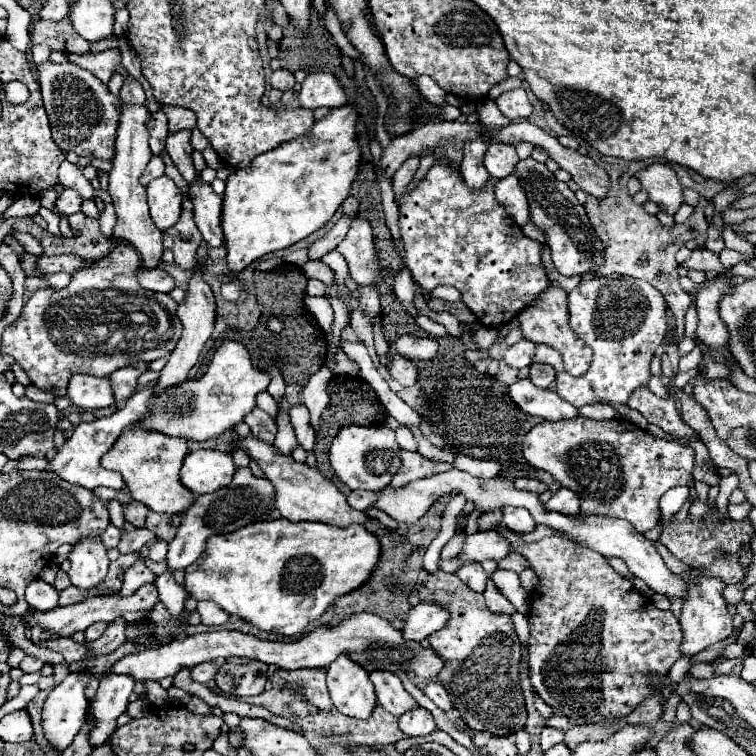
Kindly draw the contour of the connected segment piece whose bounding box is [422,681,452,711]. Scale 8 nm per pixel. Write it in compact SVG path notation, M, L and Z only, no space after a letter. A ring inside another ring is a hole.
M428 681L428 683L422 687L422 691L424 691L424 695L426 695L430 701L434 701L440 709L444 709L444 711L450 711L450 709L452 709L450 697L448 697L446 689L444 689L438 681Z

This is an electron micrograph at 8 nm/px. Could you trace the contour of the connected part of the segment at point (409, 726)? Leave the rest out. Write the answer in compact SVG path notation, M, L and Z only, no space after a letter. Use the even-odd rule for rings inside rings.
M418 707L418 709L412 709L404 715L400 715L398 719L398 727L404 735L410 735L410 737L420 737L420 735L428 735L436 729L436 723L434 723L434 717L428 709L424 707Z

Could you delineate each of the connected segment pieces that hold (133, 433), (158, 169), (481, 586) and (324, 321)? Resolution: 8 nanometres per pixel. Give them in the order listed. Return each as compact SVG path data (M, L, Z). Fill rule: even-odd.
M136 421L128 429L124 429L122 437L118 437L114 447L108 453L104 453L100 465L104 469L120 473L132 497L146 505L150 511L184 513L194 503L194 495L180 483L180 467L186 453L186 439L170 437L154 429L148 431L140 425L140 421Z
M154 155L150 159L150 163L148 163L148 167L144 169L144 173L140 175L140 183L142 185L148 185L152 179L156 179L160 175L164 175L164 161L162 161L160 155Z
M470 563L470 565L464 565L458 573L456 573L470 589L478 591L478 593L484 593L486 589L486 581L488 581L488 575L484 573L482 565L480 563Z
M306 295L304 305L306 305L306 309L314 315L314 319L316 319L318 325L324 329L324 333L330 335L334 315L332 315L332 307L330 307L330 303L326 301L326 297L308 297L308 295Z

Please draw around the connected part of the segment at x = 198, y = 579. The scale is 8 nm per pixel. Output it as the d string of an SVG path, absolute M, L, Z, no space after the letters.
M286 519L258 521L230 535L212 535L202 559L186 569L184 587L194 599L216 601L230 615L238 615L262 631L294 637L304 633L308 623L316 621L336 597L354 591L372 577L380 559L380 541L364 525L332 527L324 523L292 523Z

